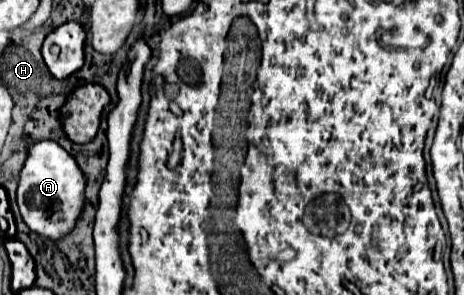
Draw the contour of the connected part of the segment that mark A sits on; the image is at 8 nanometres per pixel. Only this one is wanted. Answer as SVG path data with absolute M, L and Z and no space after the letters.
M38 141L30 147L28 159L20 173L18 185L18 207L22 213L24 223L44 235L48 239L62 239L74 231L82 211L84 211L84 189L86 189L86 175L78 167L78 161L66 153L56 141Z

